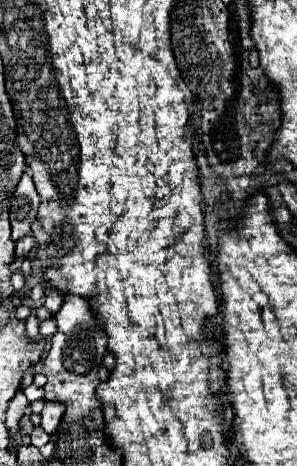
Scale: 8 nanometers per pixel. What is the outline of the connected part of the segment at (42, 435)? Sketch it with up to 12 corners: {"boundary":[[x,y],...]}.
{"boundary":[[42,426],[30,432],[32,446],[40,448],[50,440]]}

